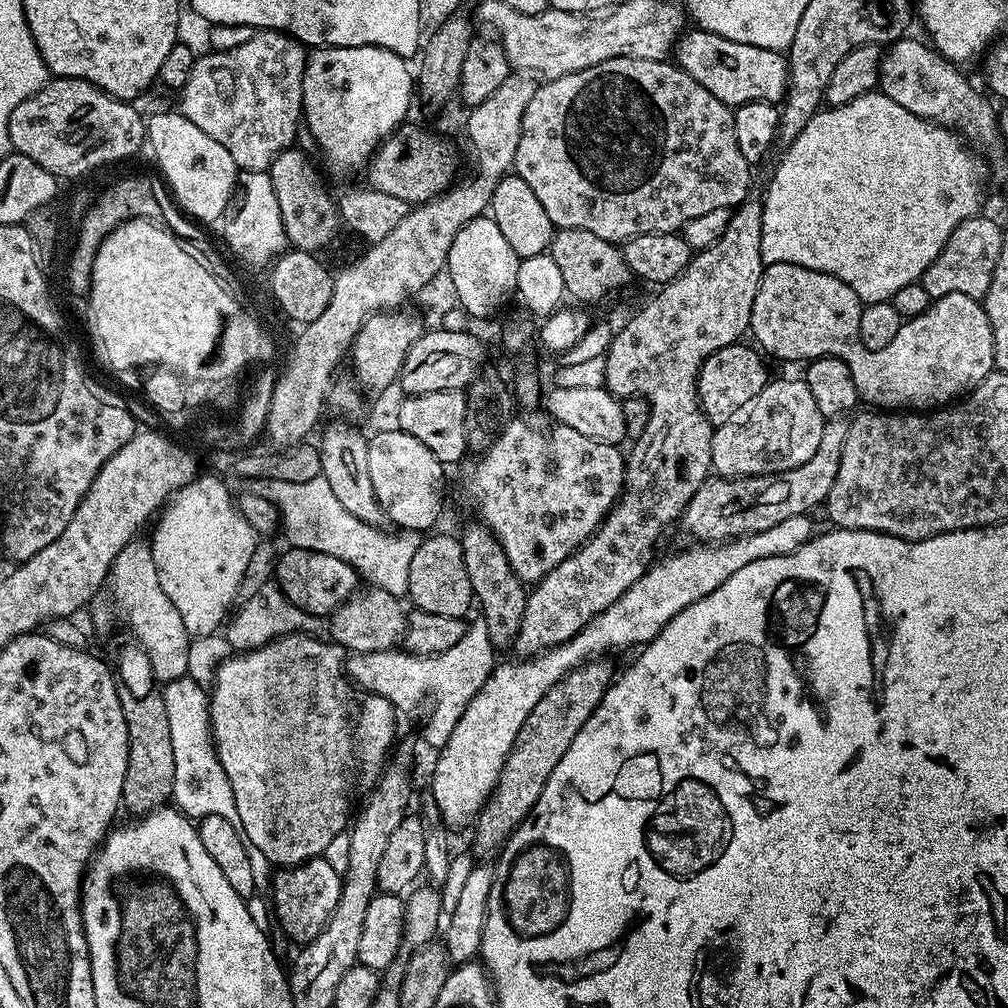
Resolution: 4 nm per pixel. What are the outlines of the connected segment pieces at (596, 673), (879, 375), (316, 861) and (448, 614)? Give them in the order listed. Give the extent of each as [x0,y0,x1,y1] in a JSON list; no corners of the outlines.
[[470,658,614,857],[750,264,996,410],[271,858,342,946],[407,535,474,618]]

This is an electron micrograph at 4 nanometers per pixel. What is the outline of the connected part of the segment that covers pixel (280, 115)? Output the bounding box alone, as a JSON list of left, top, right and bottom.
[178,30,308,173]

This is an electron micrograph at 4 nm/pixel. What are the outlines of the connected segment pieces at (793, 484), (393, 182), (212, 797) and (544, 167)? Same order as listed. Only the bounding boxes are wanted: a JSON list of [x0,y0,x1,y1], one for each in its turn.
[[679,418,849,542],[367,122,457,206],[161,677,242,830],[514,56,754,242]]

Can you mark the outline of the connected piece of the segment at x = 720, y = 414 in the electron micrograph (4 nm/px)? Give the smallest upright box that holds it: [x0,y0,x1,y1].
[696,342,770,426]

